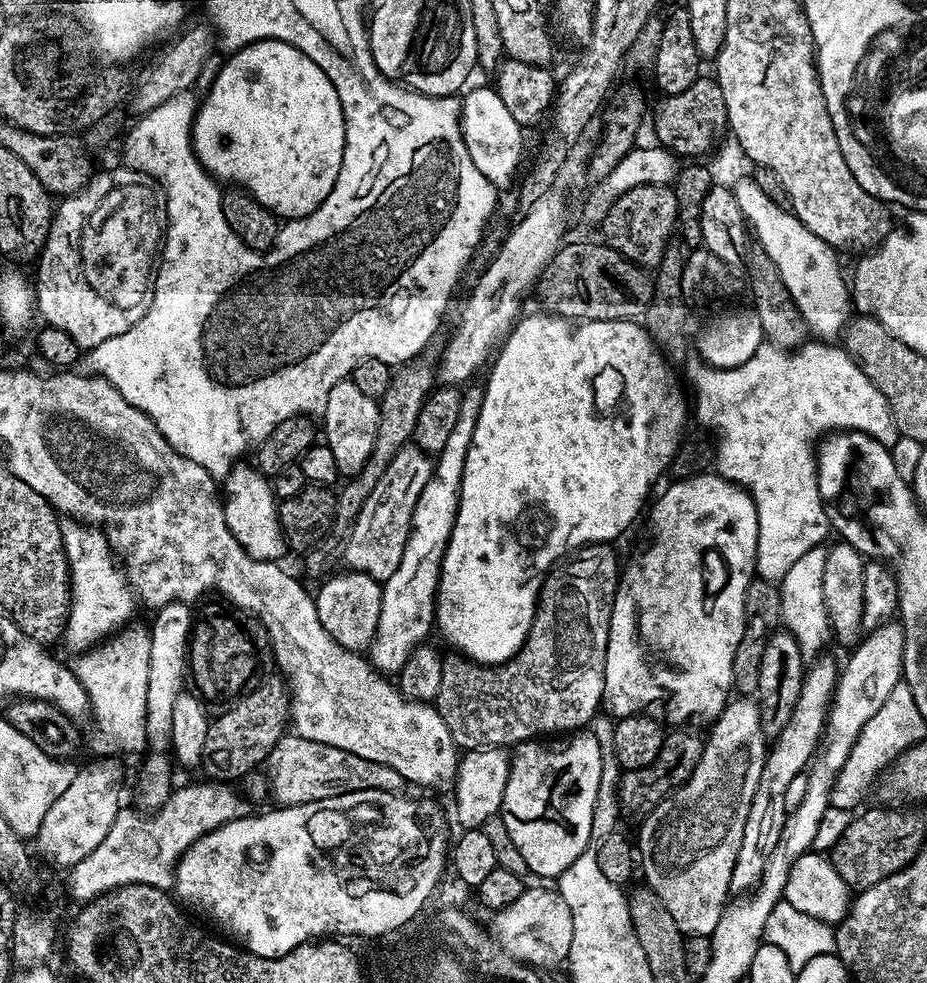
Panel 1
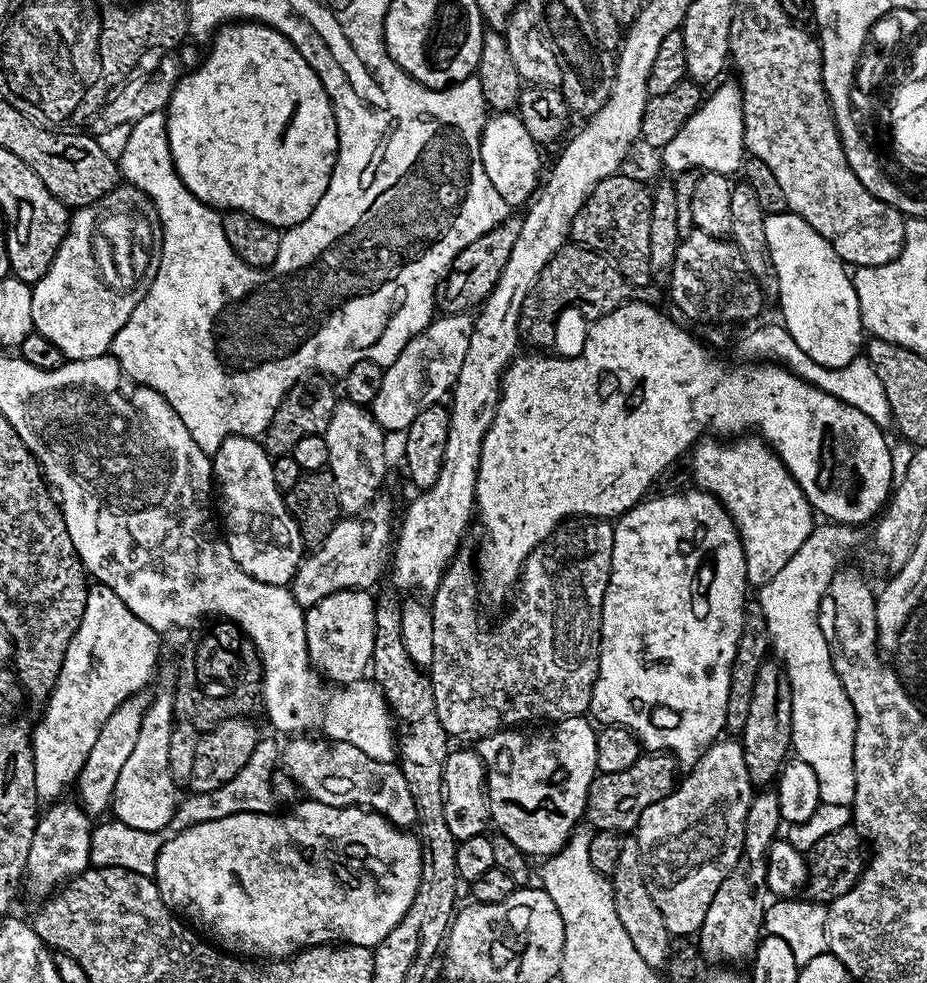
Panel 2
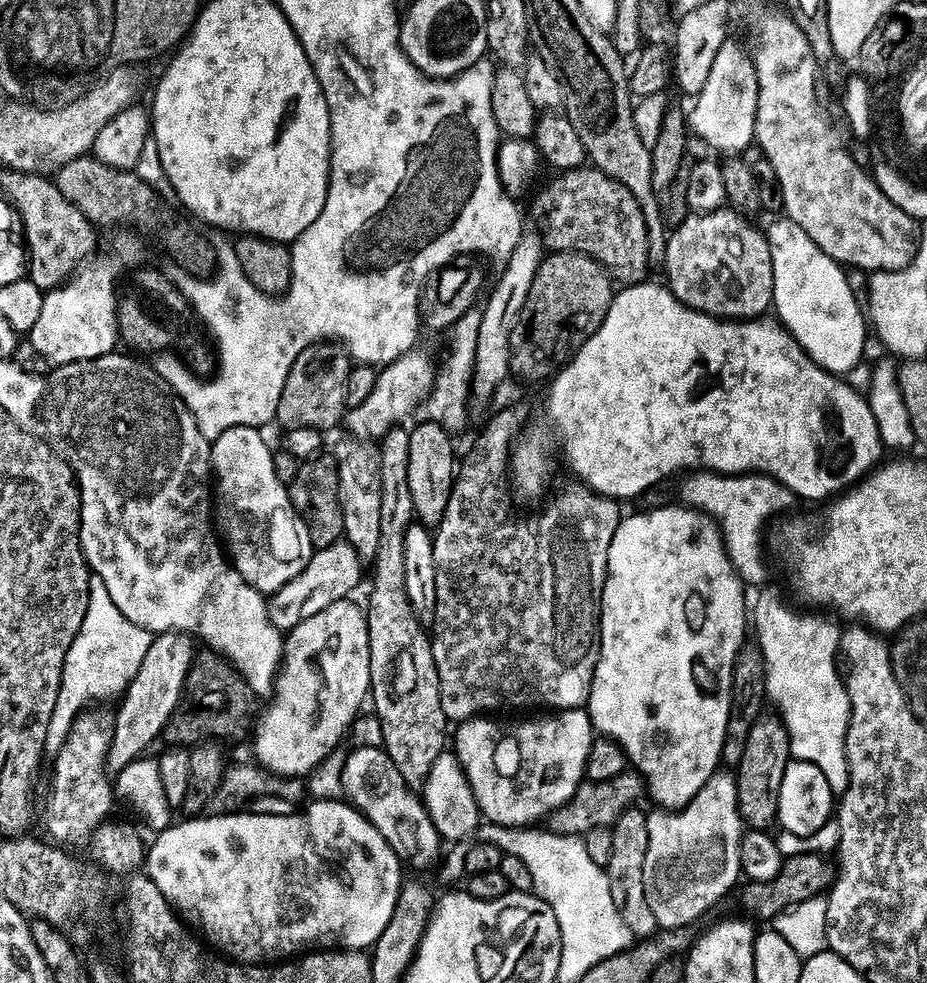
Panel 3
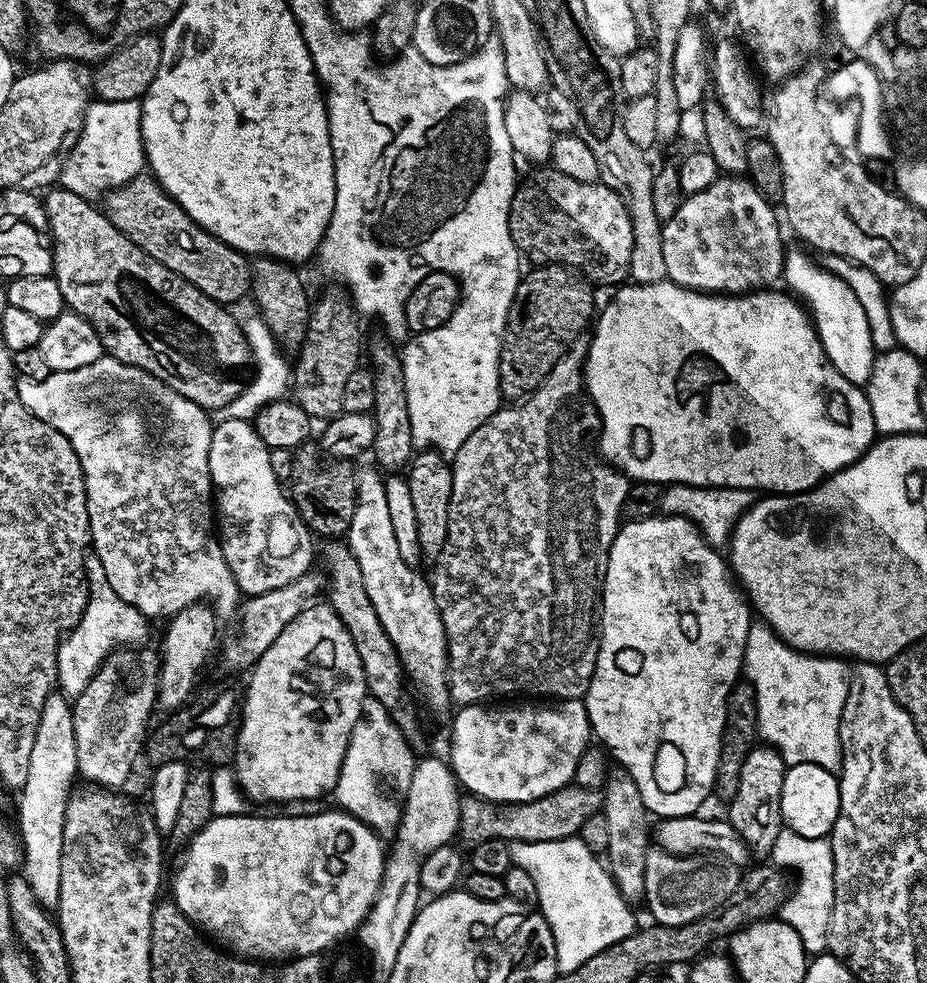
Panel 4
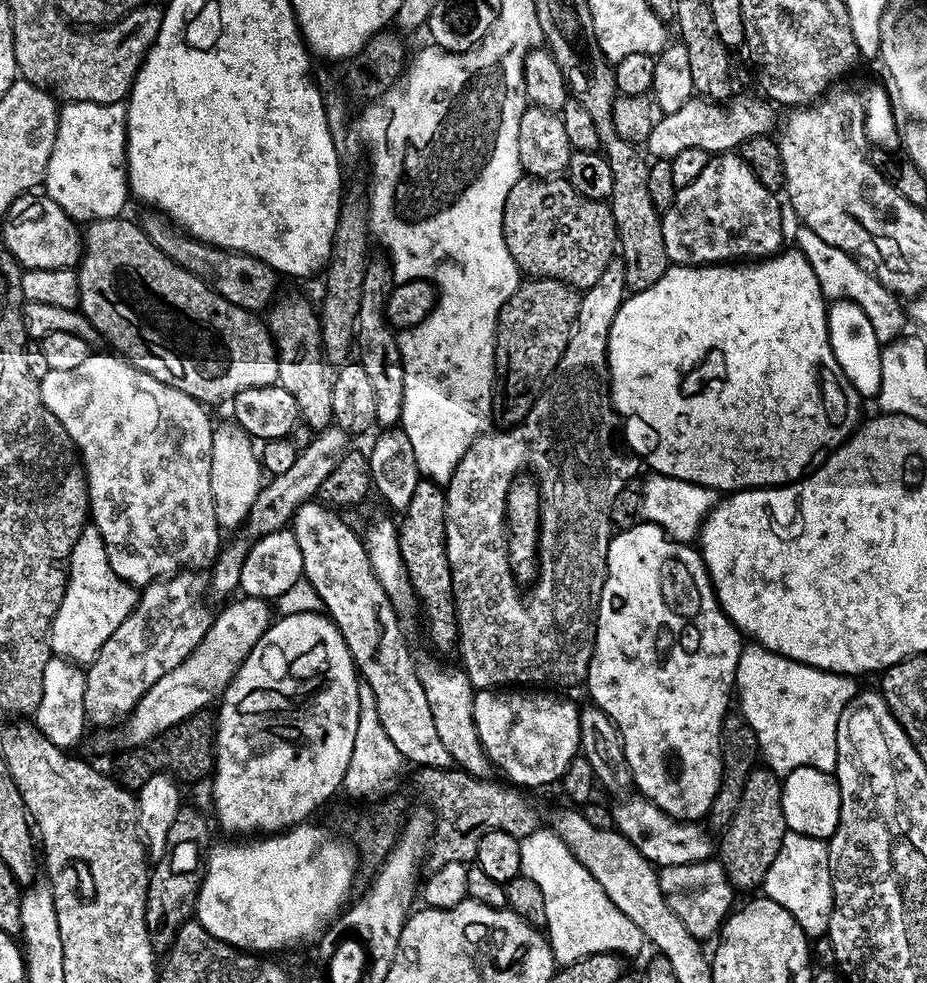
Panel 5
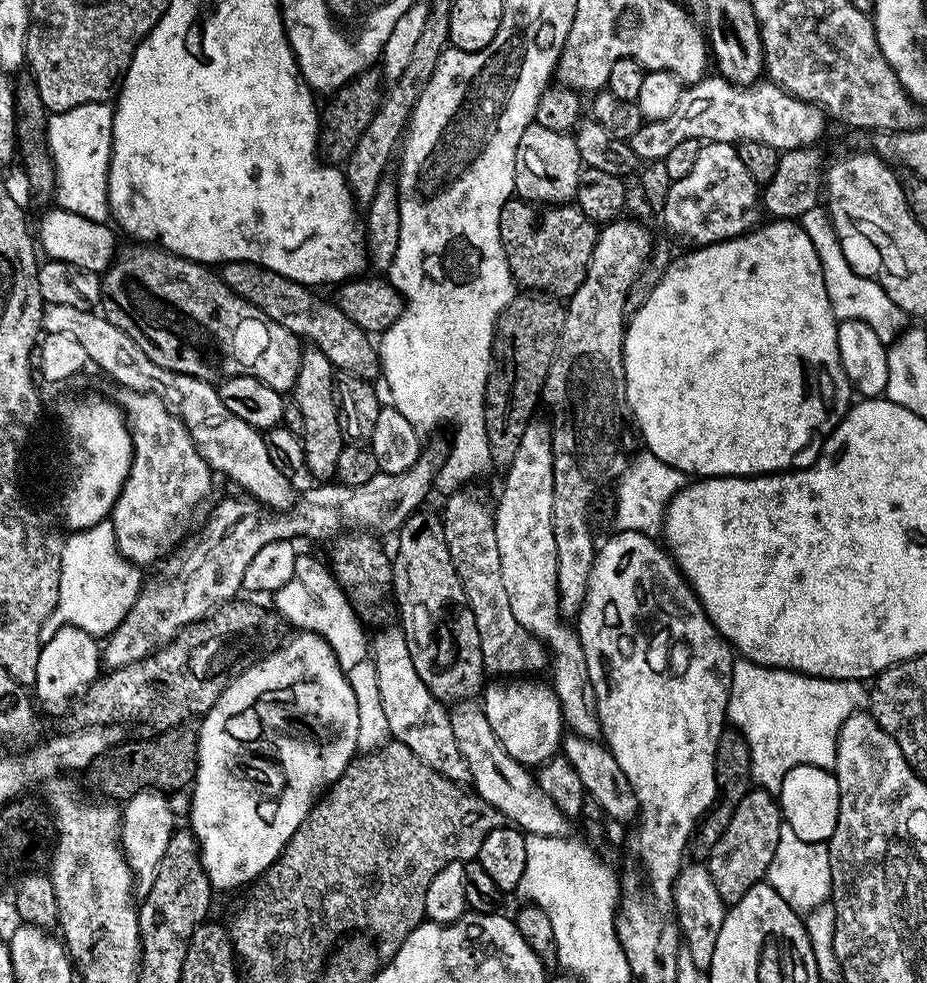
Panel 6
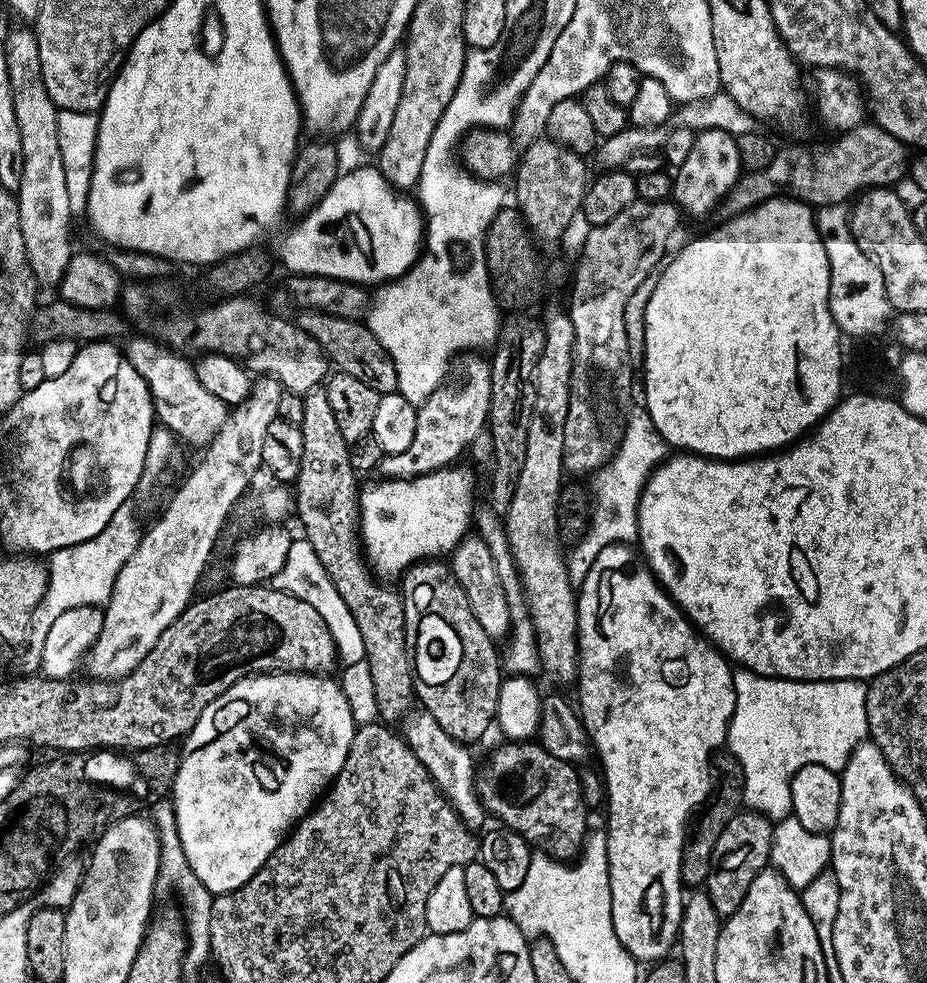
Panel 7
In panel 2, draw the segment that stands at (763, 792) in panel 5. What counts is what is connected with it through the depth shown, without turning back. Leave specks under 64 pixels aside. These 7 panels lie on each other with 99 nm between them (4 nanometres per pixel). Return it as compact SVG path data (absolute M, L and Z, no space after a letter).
M765 659L758 670L758 678L754 678L754 694L750 694L750 715L738 739L744 747L746 770L753 785L771 785L779 777L792 747L792 691L779 659Z

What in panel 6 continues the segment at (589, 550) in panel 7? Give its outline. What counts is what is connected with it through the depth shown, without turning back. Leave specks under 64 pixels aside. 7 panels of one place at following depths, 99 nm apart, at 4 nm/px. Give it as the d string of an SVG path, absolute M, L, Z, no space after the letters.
M641 451L633 455L628 469L623 472L615 485L616 519L615 527L622 532L641 532L653 538L661 535L664 526L664 513L668 504L686 486L685 473L674 466L662 462L653 452Z

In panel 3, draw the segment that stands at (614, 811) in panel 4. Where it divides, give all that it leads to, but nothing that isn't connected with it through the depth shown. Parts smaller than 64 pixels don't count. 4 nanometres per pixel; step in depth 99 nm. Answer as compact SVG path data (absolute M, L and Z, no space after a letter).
M636 806L629 808L612 823L606 871L610 882L610 898L614 898L618 914L622 914L622 922L626 922L633 937L651 938L657 935L658 925L654 910L650 910L650 902L646 902L646 886L642 886L642 866L646 863L646 842L650 842L650 830L646 830L648 812L639 812L638 809Z

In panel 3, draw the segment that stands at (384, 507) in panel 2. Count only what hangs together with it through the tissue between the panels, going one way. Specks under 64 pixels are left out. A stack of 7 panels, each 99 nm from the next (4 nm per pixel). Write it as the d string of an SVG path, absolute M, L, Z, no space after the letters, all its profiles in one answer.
M343 538L325 548L315 549L302 574L294 574L294 578L290 578L286 586L271 593L268 600L268 617L272 619L272 625L281 630L290 630L298 626L298 622L318 614L318 610L326 610L330 602L351 597L352 591L360 584L363 567L365 568L365 565L354 550L354 546Z

